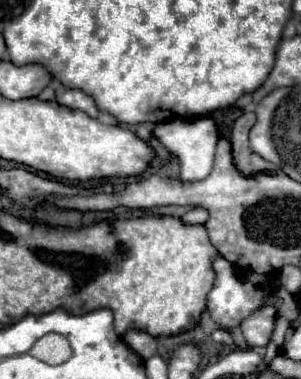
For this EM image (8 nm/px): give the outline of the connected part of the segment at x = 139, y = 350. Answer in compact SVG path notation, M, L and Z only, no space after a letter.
M125 330L125 344L143 360L157 354L157 338L143 330Z

